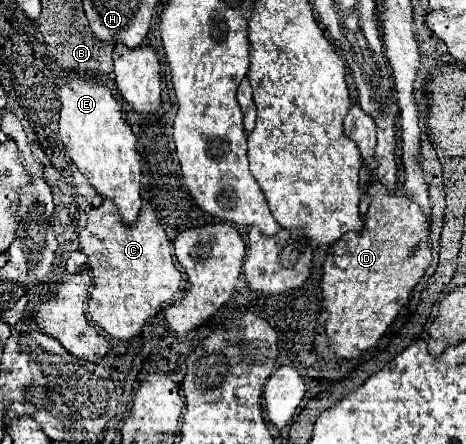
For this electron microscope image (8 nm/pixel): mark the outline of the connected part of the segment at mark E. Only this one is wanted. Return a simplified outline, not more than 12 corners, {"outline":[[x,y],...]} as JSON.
{"outline":[[94,78],[60,84],[66,154],[126,224],[140,156],[124,106]]}

